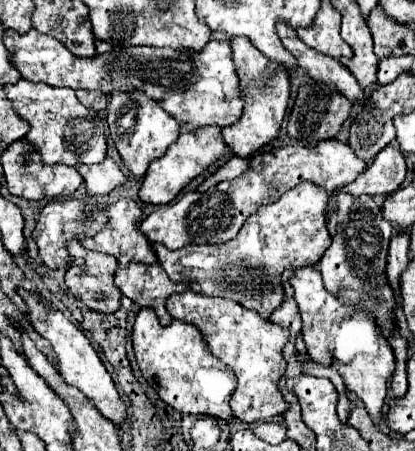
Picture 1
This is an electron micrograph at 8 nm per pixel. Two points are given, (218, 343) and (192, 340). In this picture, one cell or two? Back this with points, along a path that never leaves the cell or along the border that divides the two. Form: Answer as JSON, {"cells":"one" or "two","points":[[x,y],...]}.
{"cells":"two","points":[[175,319],[197,326],[197,329],[200,329],[202,336],[204,336],[205,341],[208,343],[210,352],[221,363],[229,366],[230,369]]}

